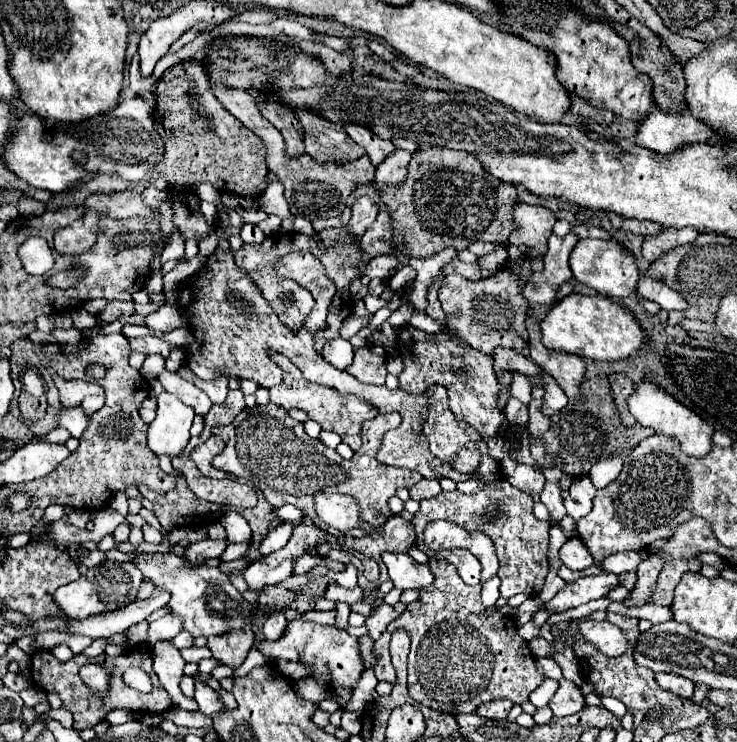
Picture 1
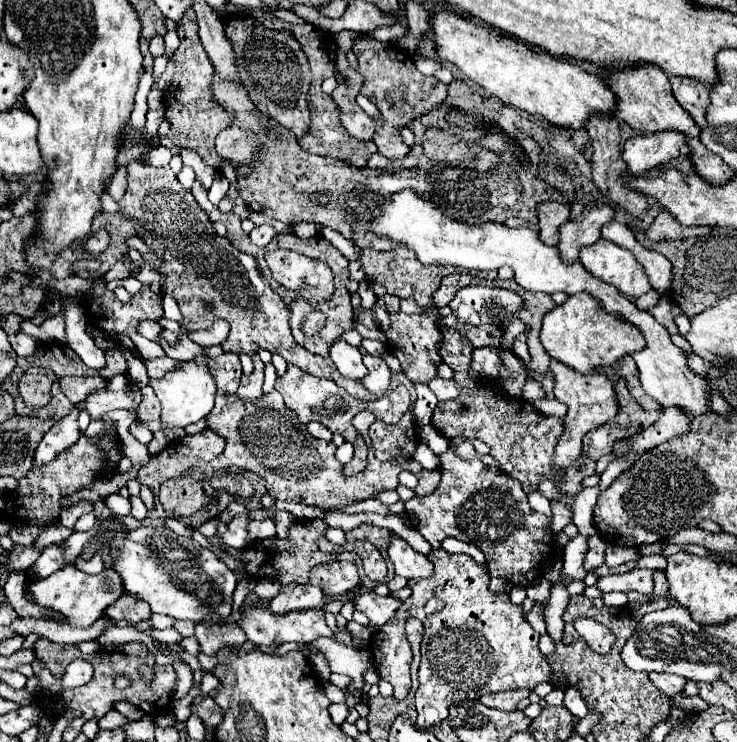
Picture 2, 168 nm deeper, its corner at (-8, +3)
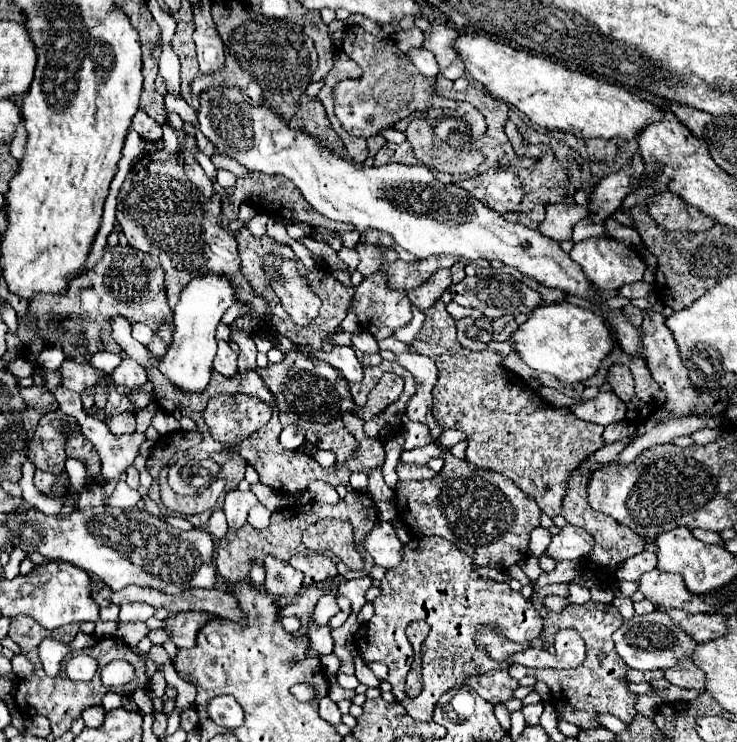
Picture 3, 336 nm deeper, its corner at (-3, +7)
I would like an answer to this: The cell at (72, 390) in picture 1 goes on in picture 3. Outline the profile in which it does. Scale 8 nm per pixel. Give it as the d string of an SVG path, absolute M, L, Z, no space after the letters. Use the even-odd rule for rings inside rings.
M64 359L64 363L60 365L60 373L62 373L62 385L76 393L90 389L92 385L96 385L96 381L102 379L102 371L94 369L88 363L76 363L72 359Z

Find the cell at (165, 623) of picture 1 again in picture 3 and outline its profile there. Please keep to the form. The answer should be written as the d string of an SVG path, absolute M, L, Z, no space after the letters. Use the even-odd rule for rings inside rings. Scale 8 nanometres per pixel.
M128 603L120 607L120 621L122 623L138 623L146 621L154 615L154 607L148 607L146 603Z

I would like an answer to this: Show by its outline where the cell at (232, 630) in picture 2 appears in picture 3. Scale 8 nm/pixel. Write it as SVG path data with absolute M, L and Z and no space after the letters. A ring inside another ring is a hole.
M202 611L174 613L172 617L164 619L164 629L168 631L168 635L176 643L176 647L190 649L196 643L198 627L202 627L208 619L212 619L212 615L206 615Z

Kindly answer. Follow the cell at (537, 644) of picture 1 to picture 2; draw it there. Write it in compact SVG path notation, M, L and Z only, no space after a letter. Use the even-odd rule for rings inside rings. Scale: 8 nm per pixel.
M535 602L533 608L526 616L528 622L540 636L546 633L546 623L545 618L543 617L545 607L546 604L541 605L541 603Z

